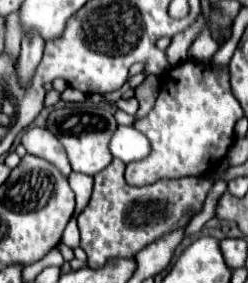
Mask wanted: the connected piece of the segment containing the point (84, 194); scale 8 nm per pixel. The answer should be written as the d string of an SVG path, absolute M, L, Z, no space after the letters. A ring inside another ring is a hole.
M72 172L72 176L68 178L68 182L70 182L70 188L72 188L74 194L76 194L76 214L74 214L74 216L78 216L80 210L82 210L82 208L88 204L88 200L90 200L94 180L92 180L92 176Z

